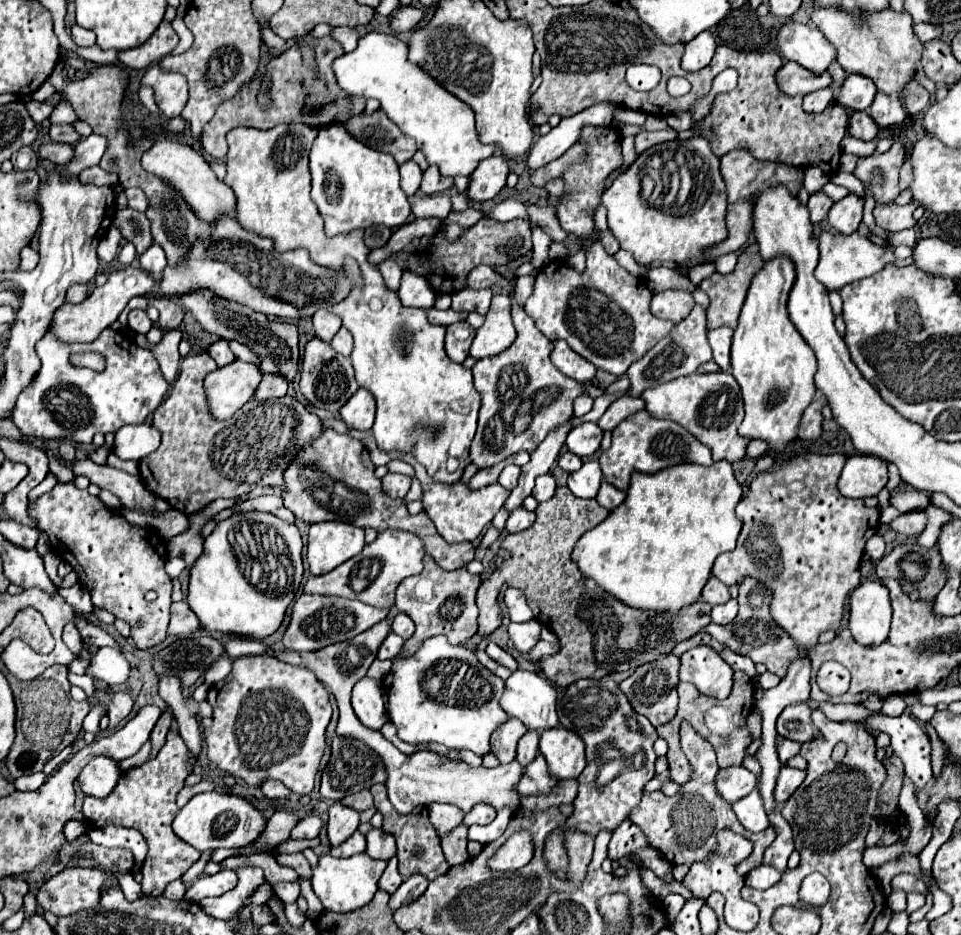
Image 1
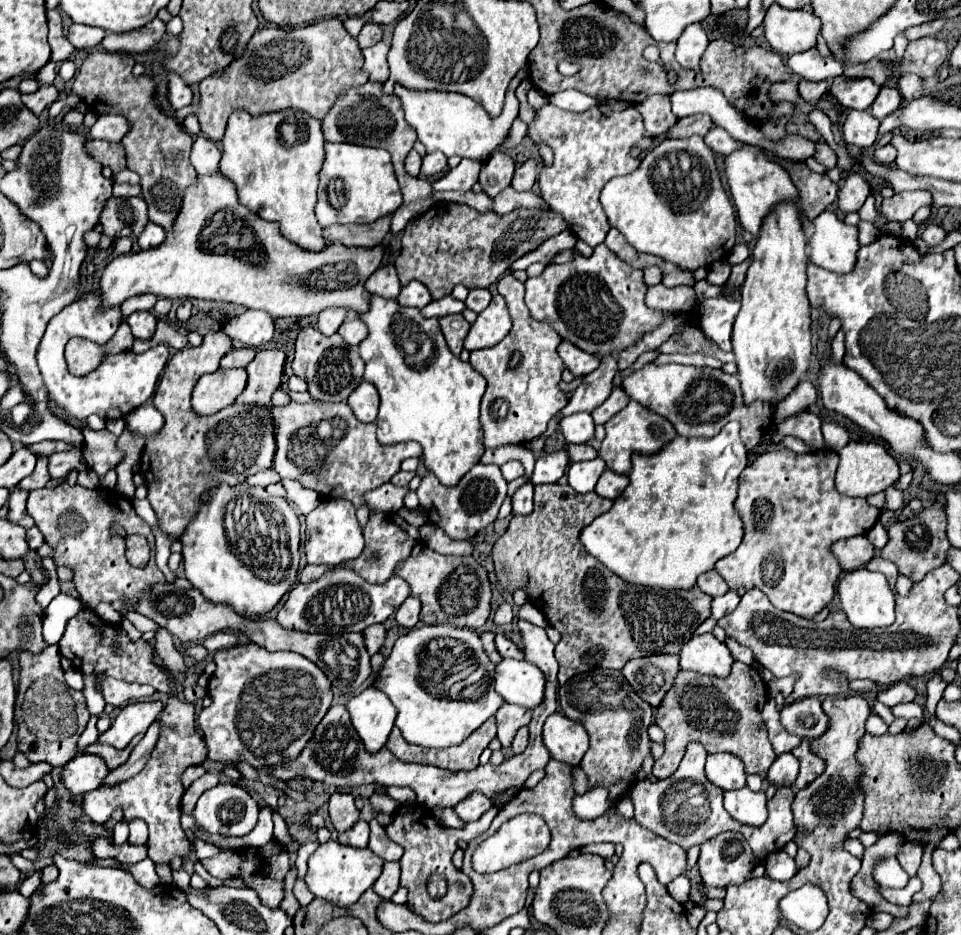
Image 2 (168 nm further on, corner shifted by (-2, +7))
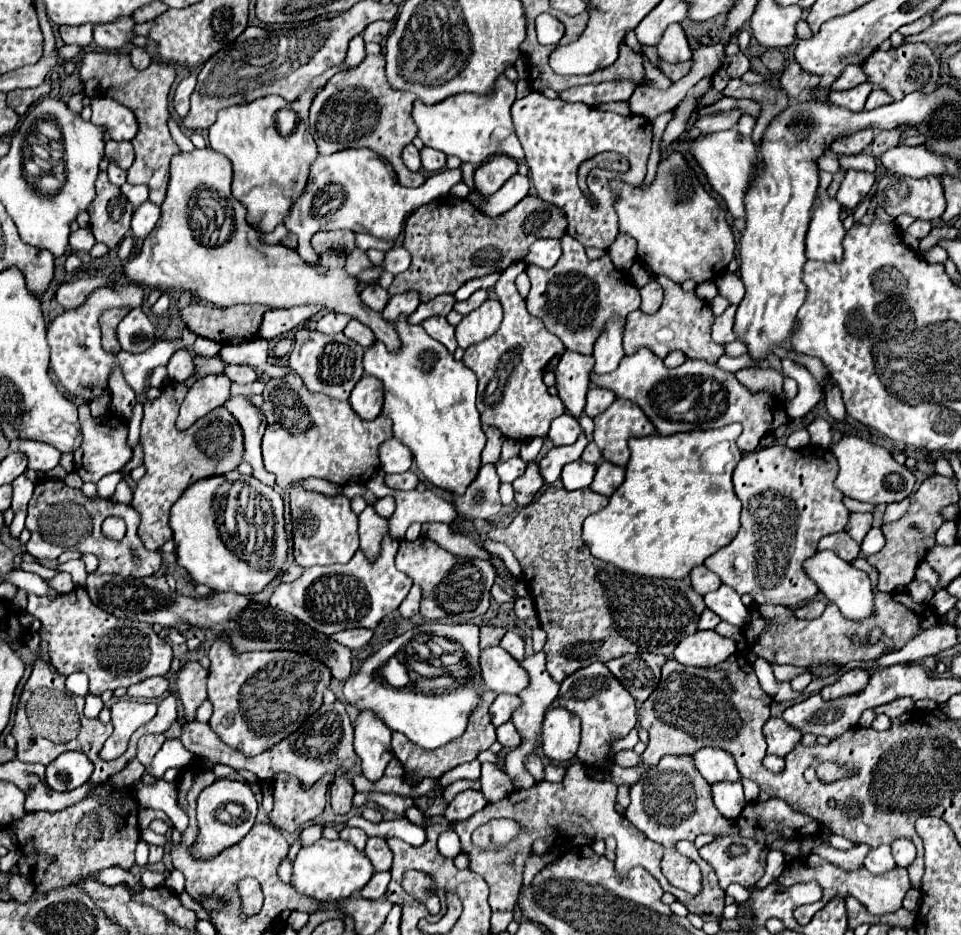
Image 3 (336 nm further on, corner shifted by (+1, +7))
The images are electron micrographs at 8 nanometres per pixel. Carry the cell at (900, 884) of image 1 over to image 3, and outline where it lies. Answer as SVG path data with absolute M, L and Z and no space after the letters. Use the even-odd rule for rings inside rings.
M895 840L891 844L893 848L893 858L897 862L897 866L901 868L909 868L915 860L915 848L913 848L913 842L911 840Z

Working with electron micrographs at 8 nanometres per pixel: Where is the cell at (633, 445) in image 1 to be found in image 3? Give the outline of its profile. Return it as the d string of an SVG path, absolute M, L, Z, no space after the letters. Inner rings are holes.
M617 398L605 412L593 418L595 432L593 440L599 446L603 460L615 466L626 466L630 458L629 438L657 434L653 422L645 412L631 400Z

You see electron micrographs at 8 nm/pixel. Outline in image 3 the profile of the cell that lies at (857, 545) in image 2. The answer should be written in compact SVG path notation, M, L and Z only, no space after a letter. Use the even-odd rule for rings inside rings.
M837 532L837 534L831 534L831 536L821 538L819 550L821 552L823 550L831 550L839 558L843 558L845 562L853 562L859 556L859 552L861 552L861 544L855 542L847 532Z

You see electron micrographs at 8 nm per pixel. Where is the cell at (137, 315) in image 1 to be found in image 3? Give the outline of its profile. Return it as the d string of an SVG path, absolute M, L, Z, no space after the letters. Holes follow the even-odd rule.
M133 308L117 326L117 338L127 352L145 352L155 342L155 326L143 308Z

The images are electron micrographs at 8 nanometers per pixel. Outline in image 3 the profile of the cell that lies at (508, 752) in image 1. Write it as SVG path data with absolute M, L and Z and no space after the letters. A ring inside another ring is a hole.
M499 694L499 696L495 698L495 702L491 704L491 708L489 708L491 722L493 722L495 726L501 726L501 724L509 722L511 716L513 716L513 712L515 712L519 706L521 706L521 698L517 698L517 696L501 696L501 694Z

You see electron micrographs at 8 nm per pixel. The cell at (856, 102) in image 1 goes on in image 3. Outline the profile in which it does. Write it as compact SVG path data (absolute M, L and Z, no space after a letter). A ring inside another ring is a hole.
M865 82L865 84L859 84L859 86L855 86L855 88L843 90L843 92L831 90L831 92L829 92L829 102L835 104L835 106L843 106L843 108L847 108L847 110L851 110L851 112L861 112L863 106L865 106L867 96L869 96L869 92L871 92L871 88L873 88L873 86L871 86L869 82Z

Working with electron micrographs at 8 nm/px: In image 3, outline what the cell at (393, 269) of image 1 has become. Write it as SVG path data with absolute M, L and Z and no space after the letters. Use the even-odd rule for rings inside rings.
M371 282L371 284L367 284L363 290L361 290L361 300L371 308L371 310L383 310L385 308L385 304L389 302L389 292L383 288L383 286L379 286L377 282Z

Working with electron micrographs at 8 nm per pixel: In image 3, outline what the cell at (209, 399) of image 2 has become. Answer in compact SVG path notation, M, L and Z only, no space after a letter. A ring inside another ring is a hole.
M209 374L209 376L203 376L201 380L197 380L189 388L189 392L181 404L177 426L189 428L195 420L199 420L205 414L213 412L215 408L223 406L225 400L231 396L231 384L233 382L225 374Z

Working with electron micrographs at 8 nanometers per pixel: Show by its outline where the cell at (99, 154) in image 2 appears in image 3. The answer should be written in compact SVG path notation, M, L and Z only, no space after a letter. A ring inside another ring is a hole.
M105 142L105 158L113 164L119 164L123 170L127 170L133 164L133 146L131 142Z

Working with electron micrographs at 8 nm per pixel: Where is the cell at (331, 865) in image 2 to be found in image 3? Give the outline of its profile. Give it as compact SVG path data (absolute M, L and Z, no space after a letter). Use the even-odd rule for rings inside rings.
M321 838L313 846L307 846L307 848L299 850L299 854L293 862L293 882L291 882L291 886L299 894L309 896L313 900L337 902L337 900L345 900L351 894L363 890L373 874L375 874L373 864L369 862L369 858L363 852L353 848L353 844L343 842L343 840L331 840L329 842L329 840Z

